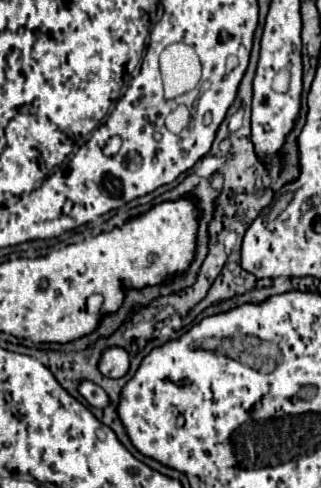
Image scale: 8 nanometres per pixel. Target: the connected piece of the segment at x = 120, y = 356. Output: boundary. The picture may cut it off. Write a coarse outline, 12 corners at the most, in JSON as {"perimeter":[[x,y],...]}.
{"perimeter":[[108,348],[100,358],[100,372],[122,378],[130,370],[124,348]]}

